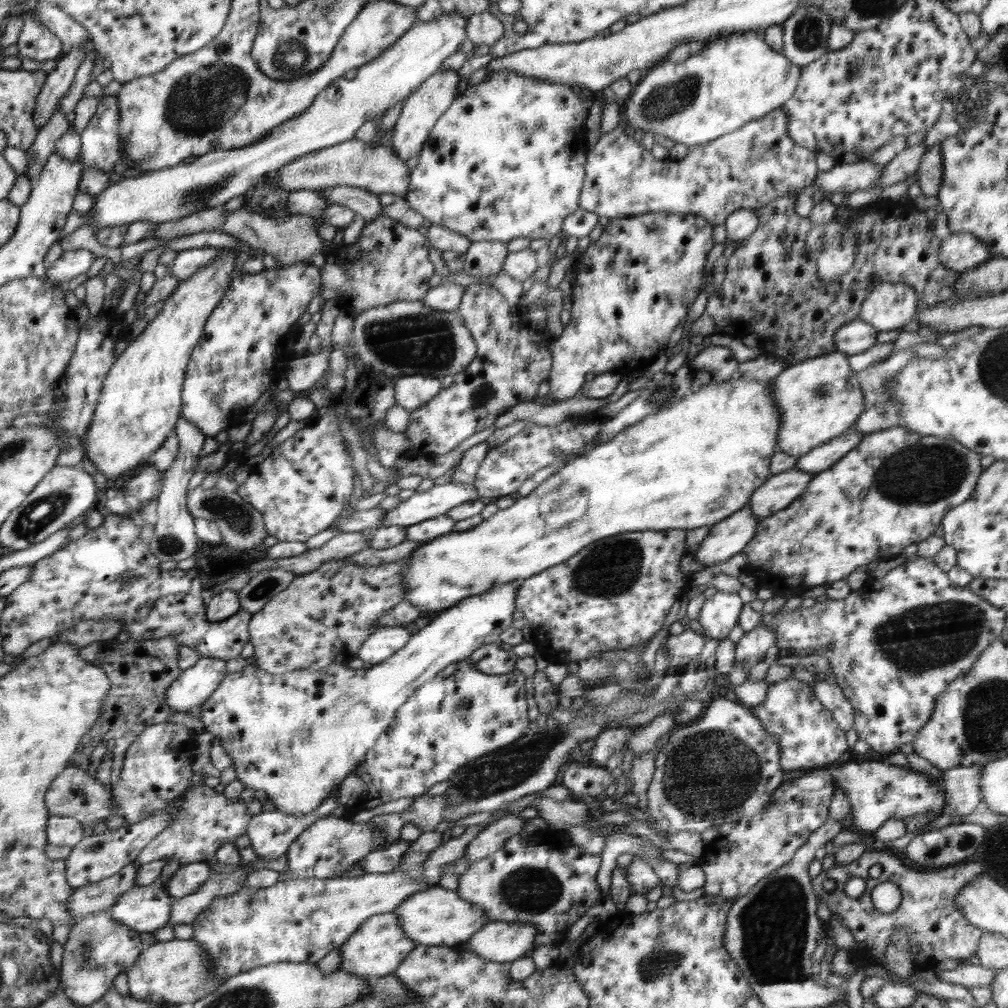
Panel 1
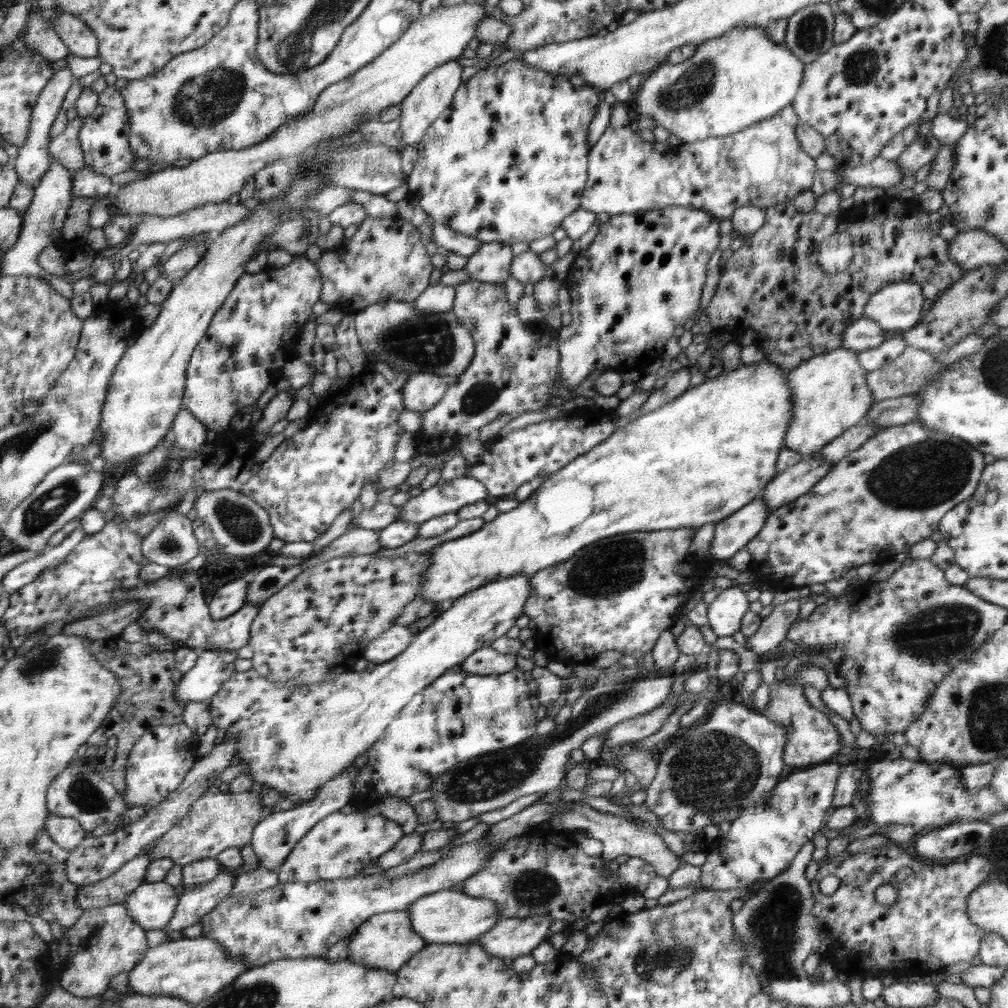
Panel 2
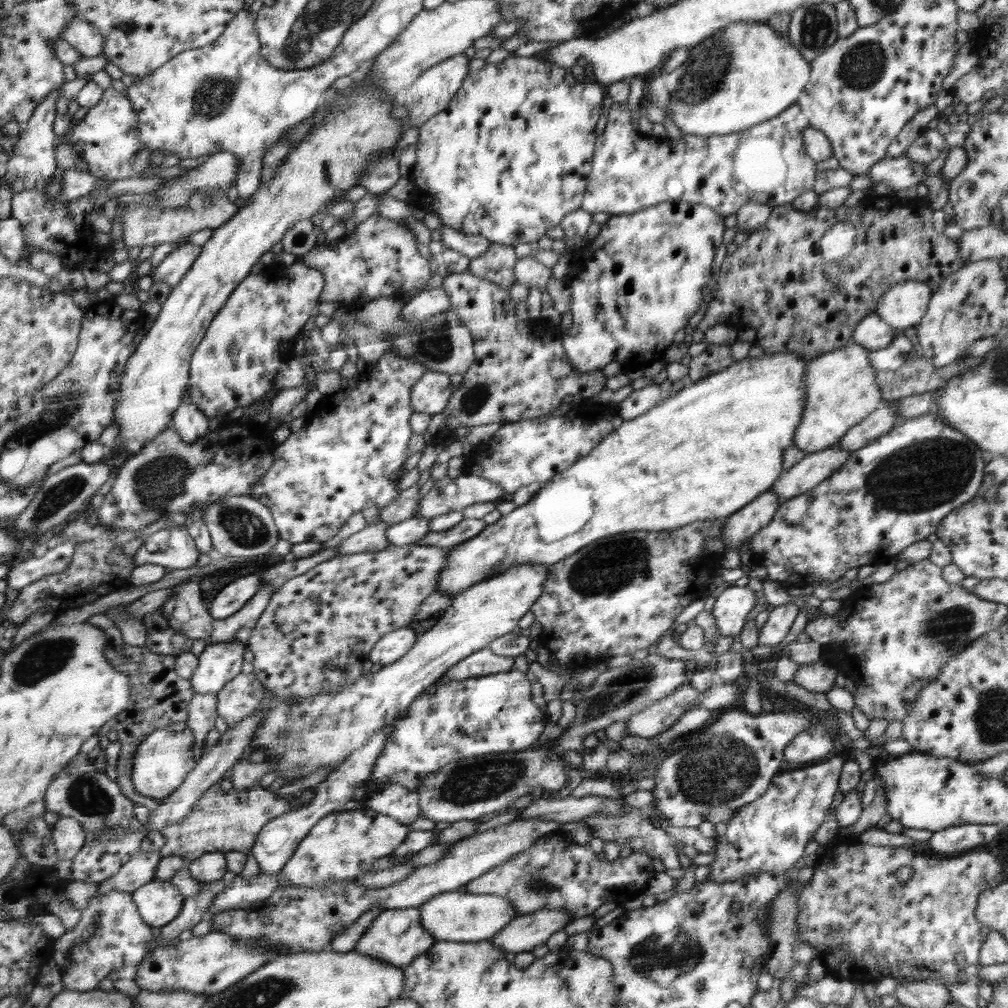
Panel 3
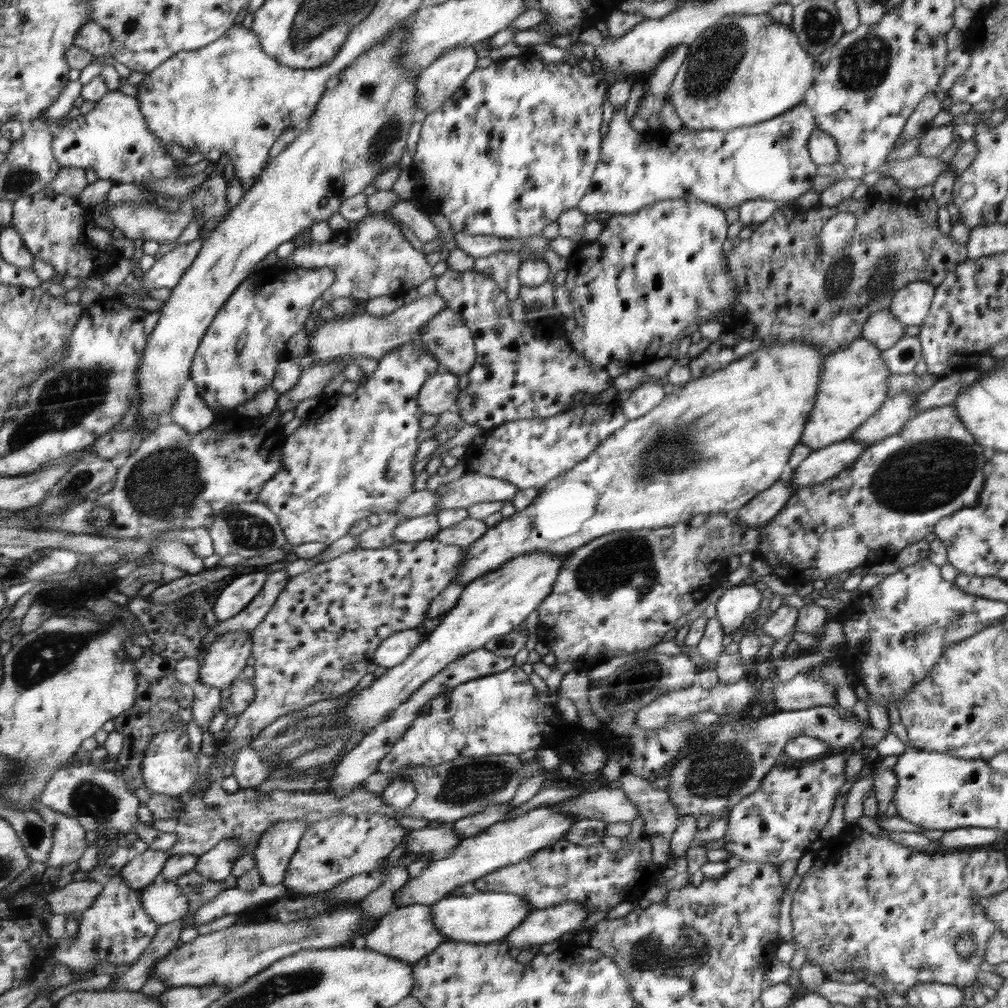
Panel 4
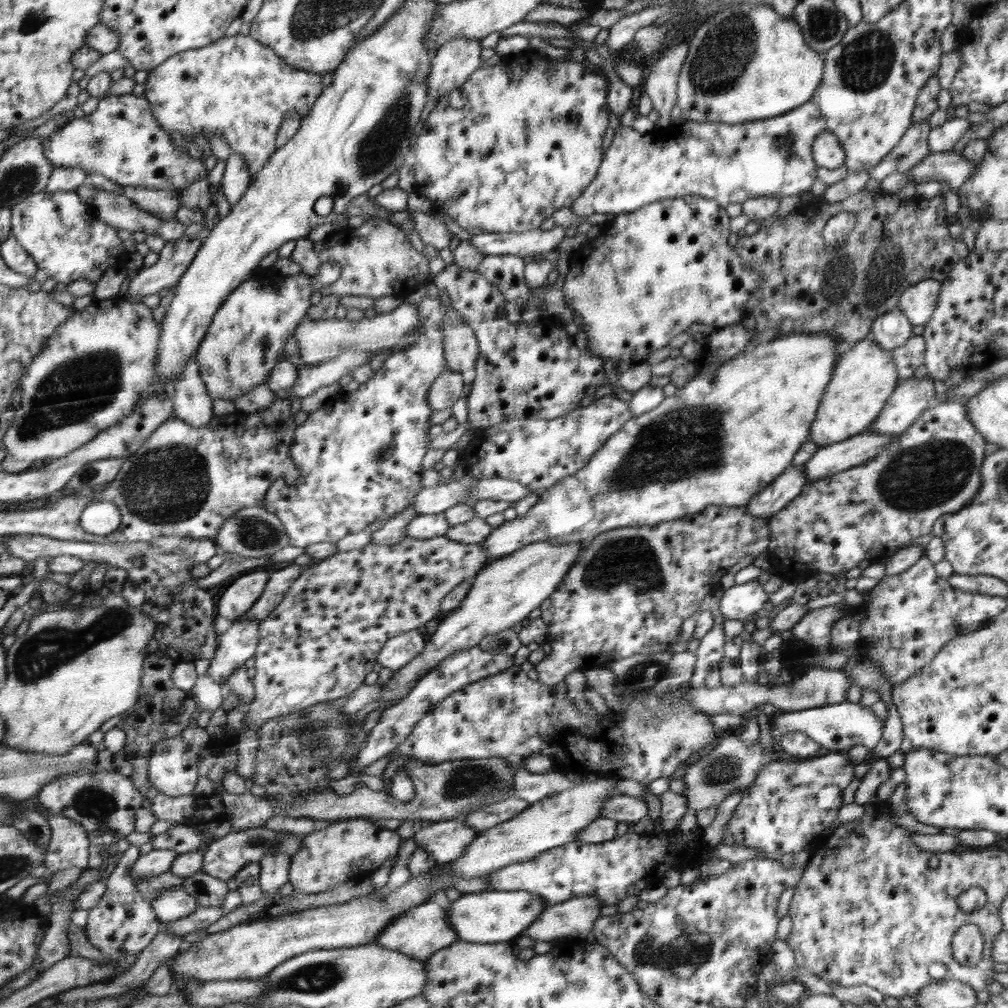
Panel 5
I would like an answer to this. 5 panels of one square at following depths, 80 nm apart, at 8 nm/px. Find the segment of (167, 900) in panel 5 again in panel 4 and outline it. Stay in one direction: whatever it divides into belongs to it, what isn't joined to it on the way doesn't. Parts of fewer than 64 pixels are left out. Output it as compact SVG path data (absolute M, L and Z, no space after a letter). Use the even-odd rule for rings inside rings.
M155 881L140 893L142 908L158 925L178 920L190 909L190 900L174 881Z

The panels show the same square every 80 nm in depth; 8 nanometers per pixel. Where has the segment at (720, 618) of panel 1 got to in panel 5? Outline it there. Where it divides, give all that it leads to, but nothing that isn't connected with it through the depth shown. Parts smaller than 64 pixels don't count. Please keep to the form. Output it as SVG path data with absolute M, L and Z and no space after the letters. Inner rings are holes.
M757 578L723 590L719 606L725 620L743 621L767 608L769 601L763 582L764 578Z

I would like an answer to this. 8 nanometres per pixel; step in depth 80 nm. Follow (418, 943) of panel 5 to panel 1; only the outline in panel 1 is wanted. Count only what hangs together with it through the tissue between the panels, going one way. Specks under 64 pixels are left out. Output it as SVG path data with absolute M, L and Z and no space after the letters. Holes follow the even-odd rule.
M383 912L367 919L347 943L339 947L342 951L340 968L346 972L355 972L356 976L374 980L377 977L393 974L399 964L406 960L417 947L416 941L403 931L402 920L399 920L398 913Z

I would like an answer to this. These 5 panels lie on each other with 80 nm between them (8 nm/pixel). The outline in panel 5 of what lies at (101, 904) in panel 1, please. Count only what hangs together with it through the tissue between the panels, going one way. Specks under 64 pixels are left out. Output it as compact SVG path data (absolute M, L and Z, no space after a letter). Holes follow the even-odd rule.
M144 849L140 858L133 862L134 868L130 872L132 881L137 884L138 881L149 881L170 872L172 861L178 858L179 852L174 849Z

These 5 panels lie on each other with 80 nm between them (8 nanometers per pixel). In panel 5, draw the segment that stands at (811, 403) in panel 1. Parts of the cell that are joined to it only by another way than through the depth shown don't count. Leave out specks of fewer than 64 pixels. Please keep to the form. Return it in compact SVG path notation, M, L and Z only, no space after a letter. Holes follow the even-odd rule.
M869 333L863 340L856 342L849 352L840 355L807 440L825 447L866 431L884 410L899 380L892 352L876 345L872 333Z

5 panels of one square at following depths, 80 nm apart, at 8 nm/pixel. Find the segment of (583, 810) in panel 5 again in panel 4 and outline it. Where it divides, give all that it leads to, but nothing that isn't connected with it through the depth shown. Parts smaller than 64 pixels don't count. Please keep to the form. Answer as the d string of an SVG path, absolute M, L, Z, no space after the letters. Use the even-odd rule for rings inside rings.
M558 804L534 808L516 818L494 824L486 828L480 835L462 840L462 844L450 856L442 860L430 860L428 868L424 868L418 876L410 880L393 893L393 904L397 906L410 906L414 904L433 905L457 887L468 882L482 879L484 876L528 859L538 851L556 844L560 838L566 838L568 830L578 822L578 817L566 815L560 811Z

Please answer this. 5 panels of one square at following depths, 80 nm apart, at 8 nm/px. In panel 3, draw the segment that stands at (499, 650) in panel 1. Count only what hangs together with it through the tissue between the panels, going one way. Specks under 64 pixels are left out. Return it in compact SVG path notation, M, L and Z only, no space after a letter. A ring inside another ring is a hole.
M488 647L482 648L455 664L432 685L436 686L438 683L448 682L449 680L464 680L508 672L514 666L514 659L514 657L494 654Z

